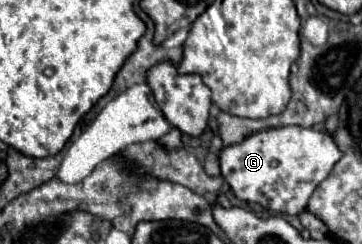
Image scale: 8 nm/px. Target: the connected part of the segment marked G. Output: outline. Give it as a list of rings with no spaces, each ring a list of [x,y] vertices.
[[[293,125],[261,131],[247,137],[239,145],[221,149],[219,165],[221,175],[231,185],[237,199],[259,203],[275,213],[299,215],[305,211],[315,187],[331,173],[339,159],[341,151],[333,135],[321,129]]]

